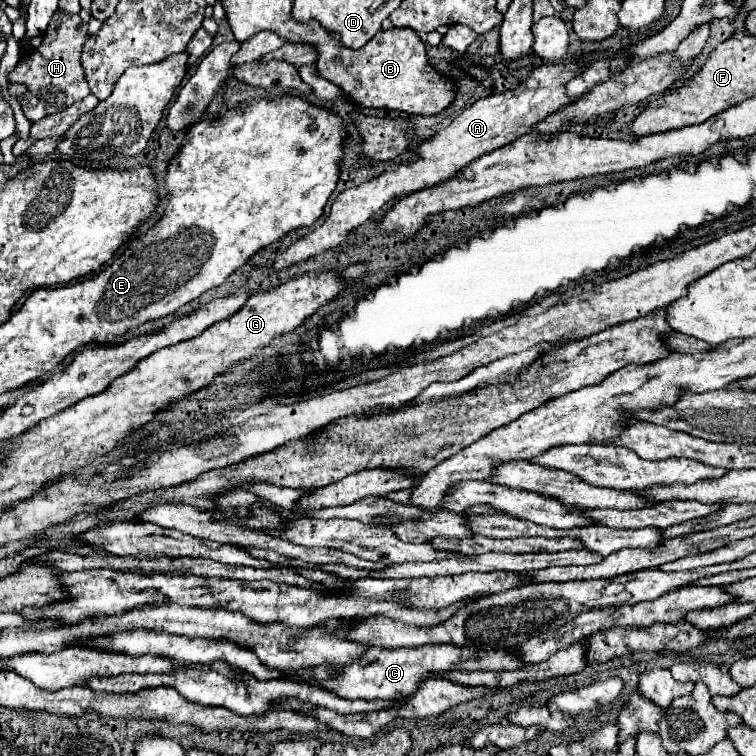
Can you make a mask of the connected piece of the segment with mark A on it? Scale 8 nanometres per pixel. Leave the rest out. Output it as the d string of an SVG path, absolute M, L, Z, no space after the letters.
M546 64L546 66L532 70L532 76L528 80L524 80L518 90L508 90L508 92L494 94L494 96L474 102L474 106L466 108L448 128L444 128L442 132L424 140L414 152L416 160L406 160L406 162L386 170L384 174L372 178L370 182L348 188L342 194L338 194L324 224L318 226L316 230L312 230L310 234L306 234L304 238L300 238L298 242L294 242L288 250L284 250L274 260L272 270L278 272L282 268L288 268L292 264L304 262L308 258L324 254L326 250L336 248L340 242L346 240L346 236L354 228L358 228L360 224L370 220L390 200L400 198L400 196L410 196L422 188L432 188L432 186L444 184L446 180L458 176L458 172L468 168L480 156L484 156L484 154L516 140L518 136L530 132L534 122L540 122L550 112L556 112L558 108L572 102L572 98L566 96L564 84L570 78L574 78L584 66L586 64Z

